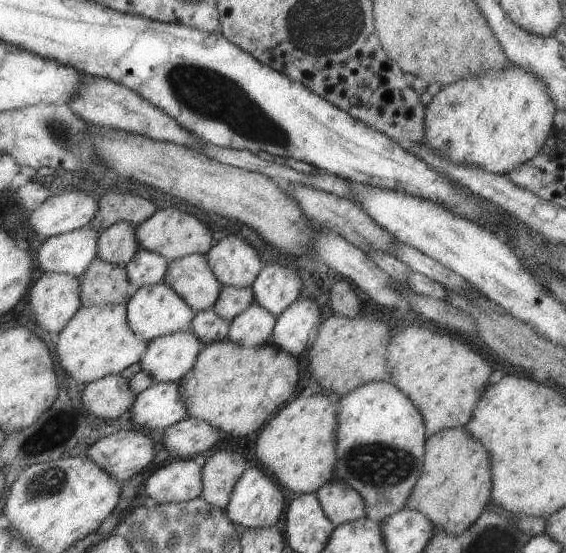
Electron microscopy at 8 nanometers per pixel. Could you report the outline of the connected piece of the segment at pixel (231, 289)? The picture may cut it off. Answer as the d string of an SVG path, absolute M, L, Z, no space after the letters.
M223 286L219 299L212 308L217 315L221 315L227 322L240 315L247 307L255 302L255 295L251 287L237 288L234 286Z

